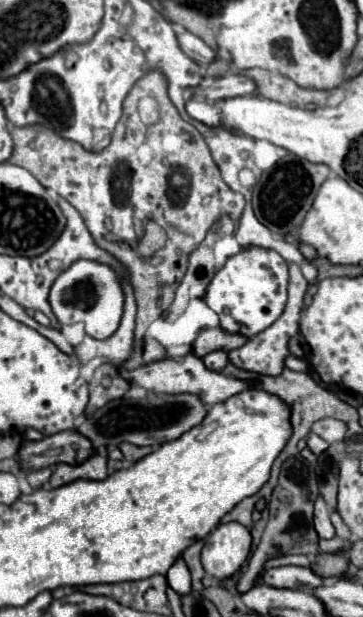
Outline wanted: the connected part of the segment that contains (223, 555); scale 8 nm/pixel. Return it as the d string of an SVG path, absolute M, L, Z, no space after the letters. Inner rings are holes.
M237 522L217 526L207 538L201 550L201 564L211 578L223 580L233 576L251 550L251 534Z

